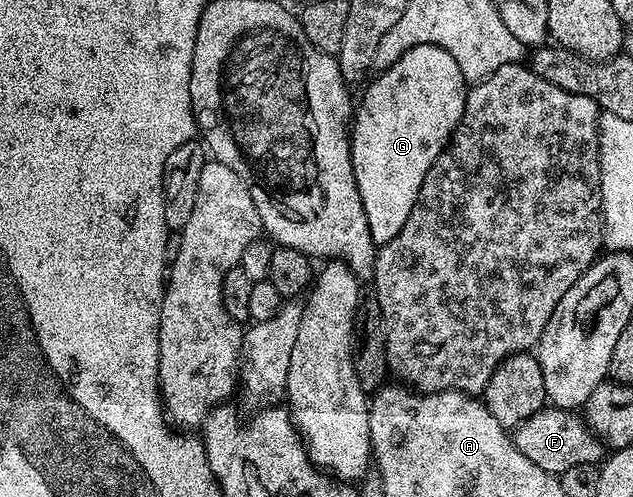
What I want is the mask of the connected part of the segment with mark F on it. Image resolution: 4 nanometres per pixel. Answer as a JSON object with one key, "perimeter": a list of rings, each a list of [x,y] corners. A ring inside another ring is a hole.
{"perimeter":[[[544,406],[542,411],[533,413],[533,417],[514,428],[513,438],[517,449],[521,449],[521,453],[533,461],[533,465],[556,477],[573,469],[573,465],[598,464],[605,455],[603,443],[591,432],[584,416],[575,411],[565,411],[562,407]]]}

